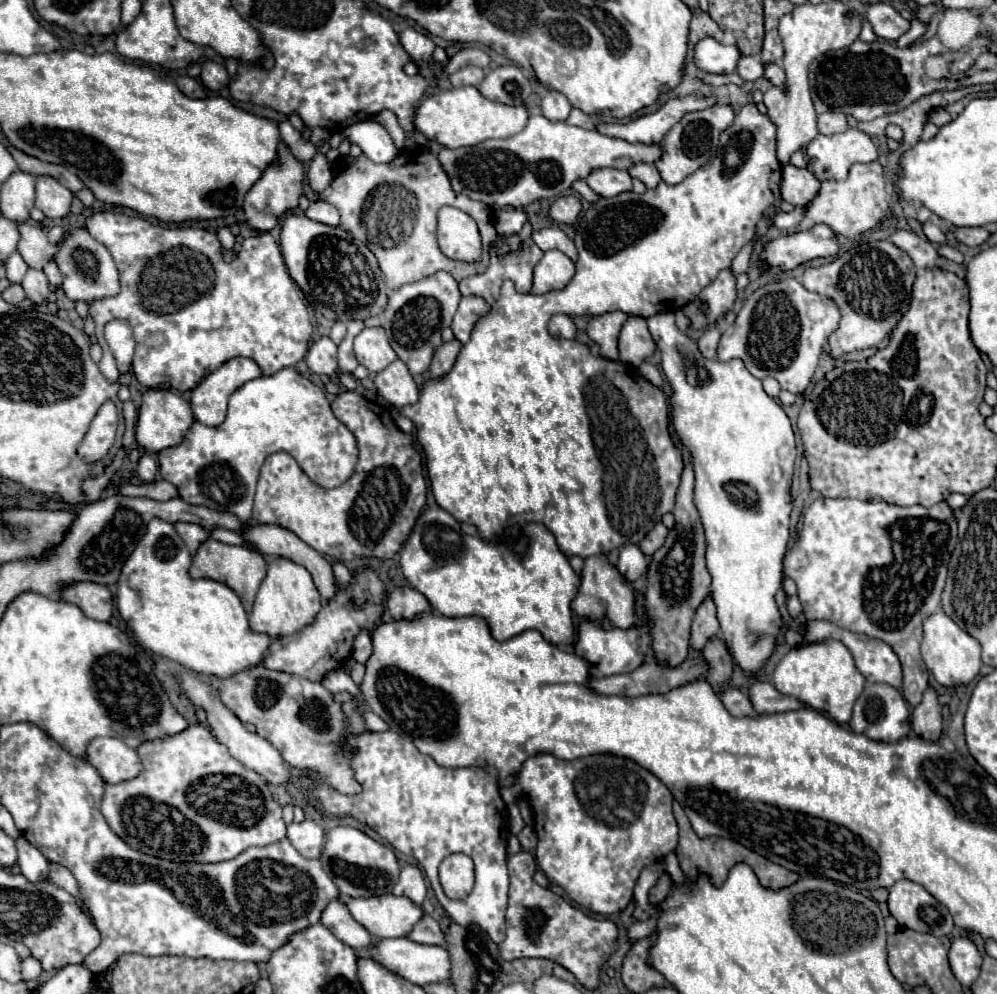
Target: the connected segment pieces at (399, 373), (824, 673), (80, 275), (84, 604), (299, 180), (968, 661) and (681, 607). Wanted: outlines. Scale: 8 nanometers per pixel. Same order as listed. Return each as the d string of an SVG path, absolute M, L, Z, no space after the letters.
M399 360L391 362L385 370L377 372L373 382L377 386L377 392L397 408L415 404L419 398L419 388L415 380L411 378L407 366L403 366L403 362Z
M823 640L791 648L779 660L773 672L773 684L781 694L795 696L805 706L825 712L839 724L847 724L851 720L853 704L865 686L865 678L863 674L859 674L851 652L839 640Z
M75 228L67 236L63 236L53 260L57 262L57 266L63 274L61 288L67 294L67 298L73 302L77 302L77 300L91 302L97 298L115 296L119 292L119 272L115 268L115 262L111 258L109 250L103 244L99 244L95 238L91 238L91 234L85 228Z
M79 582L71 590L63 590L63 600L75 602L89 618L109 622L113 616L113 594L107 586L95 586L93 582Z
M279 142L277 146L277 160L265 168L261 178L251 186L251 190L245 196L245 218L255 230L271 230L277 226L277 216L287 214L289 210L297 208L299 196L303 194L303 180L305 172L301 162L291 154L289 146L285 142Z
M943 610L933 612L923 622L921 656L935 680L947 688L955 688L957 684L969 684L971 680L975 680L981 668L981 644L965 630L961 630Z
M685 466L681 486L673 508L675 526L669 530L665 544L651 556L645 590L645 610L653 620L653 650L657 660L669 666L679 666L689 654L689 628L699 602L711 594L711 576L705 568L705 534L693 504L693 468Z

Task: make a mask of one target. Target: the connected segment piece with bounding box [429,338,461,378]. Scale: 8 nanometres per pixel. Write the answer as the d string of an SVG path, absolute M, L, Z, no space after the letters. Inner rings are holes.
M453 338L451 342L443 342L435 352L433 352L433 360L431 360L431 376L433 378L441 378L443 374L447 374L447 370L451 370L457 354L461 350L461 342L457 338Z

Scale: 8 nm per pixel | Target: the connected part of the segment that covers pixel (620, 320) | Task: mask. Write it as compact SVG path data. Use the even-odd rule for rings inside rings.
M623 312L601 314L601 316L595 316L589 320L587 334L593 342L599 344L603 358L609 358L609 360L619 358L617 336L619 336L619 330L625 324L625 320L627 320L627 314L623 314Z

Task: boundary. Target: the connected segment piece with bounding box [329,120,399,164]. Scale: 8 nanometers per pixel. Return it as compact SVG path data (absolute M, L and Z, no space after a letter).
M373 120L357 122L355 126L349 126L347 130L333 134L329 146L333 149L339 148L343 138L347 138L351 144L357 144L363 150L363 154L377 164L393 162L399 156L399 148L395 148L389 132Z

